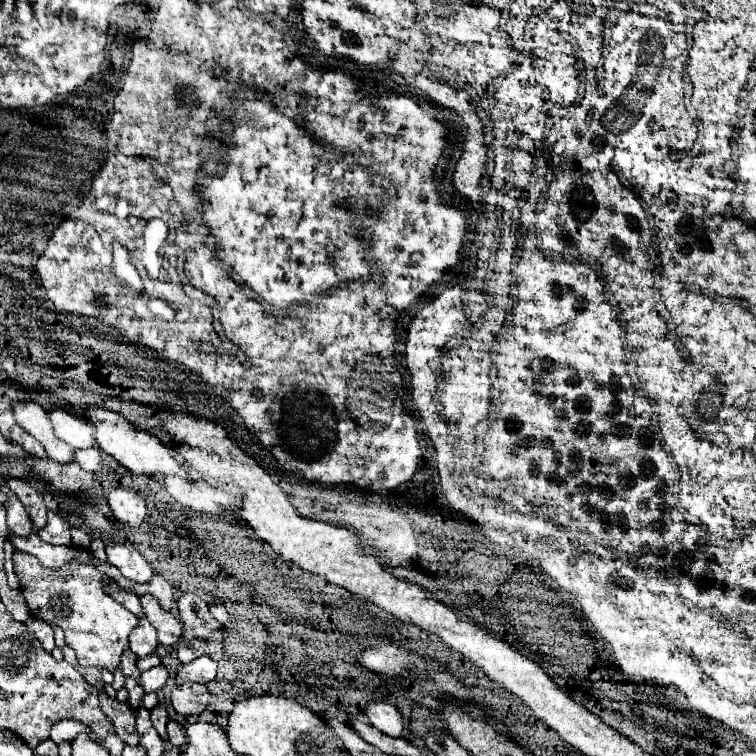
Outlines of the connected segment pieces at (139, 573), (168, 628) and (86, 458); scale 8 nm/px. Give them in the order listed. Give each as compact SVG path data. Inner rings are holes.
M104 542L108 562L116 566L122 576L132 582L148 582L152 578L152 568L146 558L132 546L124 546L120 542Z
M142 594L140 604L144 616L152 622L152 626L158 632L158 642L162 646L172 646L182 636L182 622L172 612L162 610L158 600L150 594Z
M88 448L88 450L74 450L74 460L80 464L80 468L86 468L86 472L98 472L102 468L100 464L100 454L98 448Z

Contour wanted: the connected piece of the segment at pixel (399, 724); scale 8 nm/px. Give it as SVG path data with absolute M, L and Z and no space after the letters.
M368 702L364 708L370 724L388 736L400 736L404 730L404 720L398 708L390 702Z

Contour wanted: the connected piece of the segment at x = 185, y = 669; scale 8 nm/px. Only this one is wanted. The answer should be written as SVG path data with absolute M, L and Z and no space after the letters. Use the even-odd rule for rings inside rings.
M200 656L194 662L182 664L176 670L176 684L186 684L186 682L208 684L214 678L216 678L216 662L208 656Z

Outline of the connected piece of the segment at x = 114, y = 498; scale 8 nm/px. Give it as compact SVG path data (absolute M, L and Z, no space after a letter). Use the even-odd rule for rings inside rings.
M116 488L108 494L108 506L116 520L138 528L146 518L146 500L134 488Z

